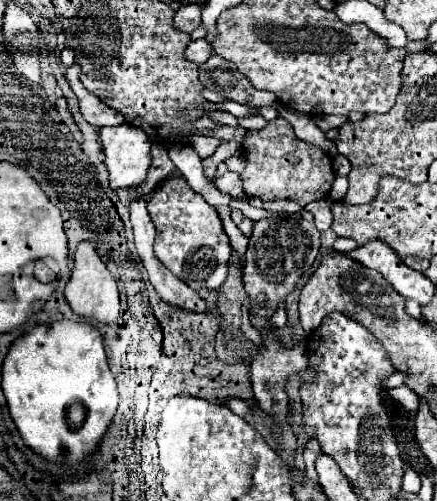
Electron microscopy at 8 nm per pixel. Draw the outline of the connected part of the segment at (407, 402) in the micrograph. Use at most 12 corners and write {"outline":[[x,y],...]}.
{"outline":[[408,386],[386,390],[408,412],[418,410],[420,398]]}

